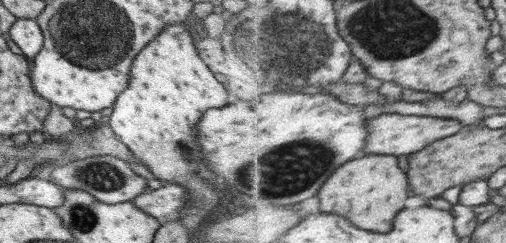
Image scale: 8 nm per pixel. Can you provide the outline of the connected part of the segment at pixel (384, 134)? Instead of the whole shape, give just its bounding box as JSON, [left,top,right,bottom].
[365,114,466,160]

